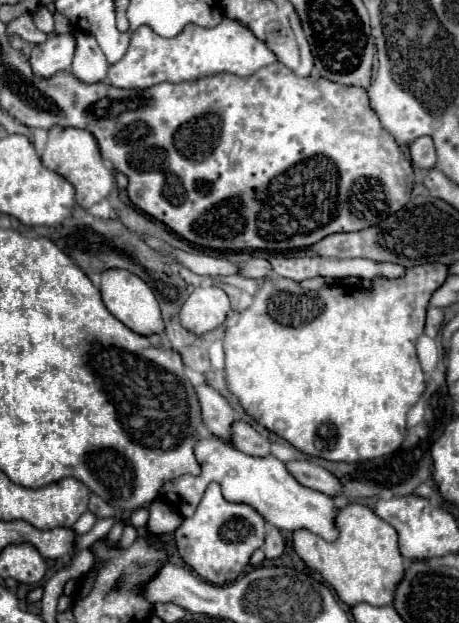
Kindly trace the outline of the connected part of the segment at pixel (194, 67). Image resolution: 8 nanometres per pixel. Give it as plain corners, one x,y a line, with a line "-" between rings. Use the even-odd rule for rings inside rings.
224,18
214,28
200,28
190,24
176,38
162,38
154,34
148,26
140,26
132,34
132,42
126,56
110,66
108,82
116,88
144,90
160,82
176,84
176,82
198,80
222,72
244,78
244,76
252,76
254,72
272,64
274,60
276,60
274,54
268,50
264,42
254,38
254,34
246,26
230,18

